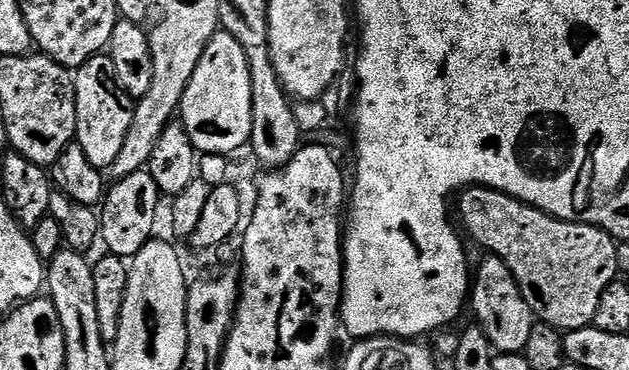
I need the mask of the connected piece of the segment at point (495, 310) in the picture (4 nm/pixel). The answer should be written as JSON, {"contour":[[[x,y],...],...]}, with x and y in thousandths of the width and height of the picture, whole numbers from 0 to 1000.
{"contour":[[[785,689],[769,697],[762,730],[757,724],[752,738],[752,768],[746,784],[746,835],[755,843],[754,865],[762,886],[771,895],[789,957],[830,957],[835,927],[841,919],[841,895],[847,895],[854,859],[841,819],[835,819],[828,776],[822,776],[822,754],[816,754],[804,711]]]}

